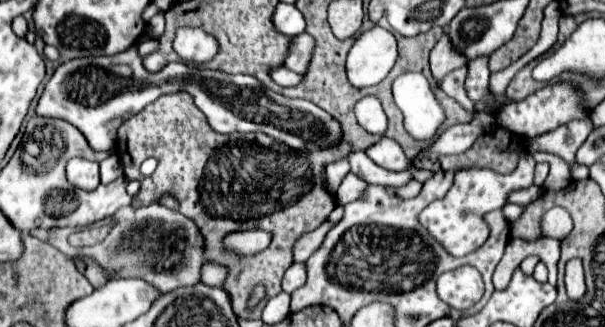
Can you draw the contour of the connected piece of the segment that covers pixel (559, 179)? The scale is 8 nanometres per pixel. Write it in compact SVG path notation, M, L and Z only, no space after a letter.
M534 153L532 155L537 162L547 162L550 166L549 174L544 182L544 189L564 189L567 187L572 179L567 179L567 165L563 159L558 156L547 153Z

